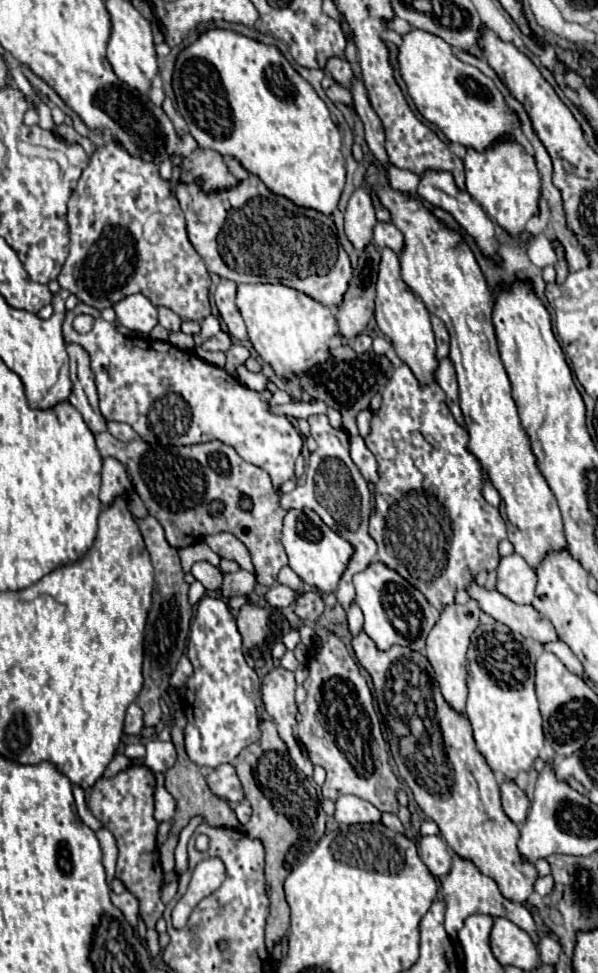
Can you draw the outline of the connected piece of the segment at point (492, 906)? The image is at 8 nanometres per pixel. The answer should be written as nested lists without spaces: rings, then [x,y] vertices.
[[[453,853],[453,867],[451,867],[449,875],[441,881],[441,891],[443,891],[443,899],[447,903],[445,931],[449,933],[451,939],[455,939],[455,933],[461,929],[465,917],[475,915],[475,913],[485,913],[485,915],[491,915],[491,917],[507,917],[507,919],[511,919],[521,929],[525,929],[535,943],[539,941],[531,913],[523,905],[517,905],[517,903],[505,899],[501,895],[501,891],[499,891],[497,883],[491,877],[485,877],[471,861],[465,861],[463,857],[457,857],[455,853]]]

